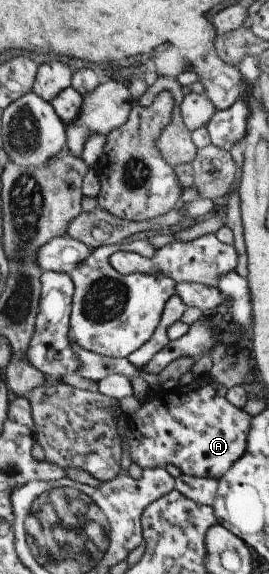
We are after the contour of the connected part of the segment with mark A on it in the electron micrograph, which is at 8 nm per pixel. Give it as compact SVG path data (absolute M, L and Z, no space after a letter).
M206 376L174 389L155 388L135 413L125 413L132 461L143 469L172 463L183 474L220 480L245 453L251 423L251 415L227 401L227 391Z

